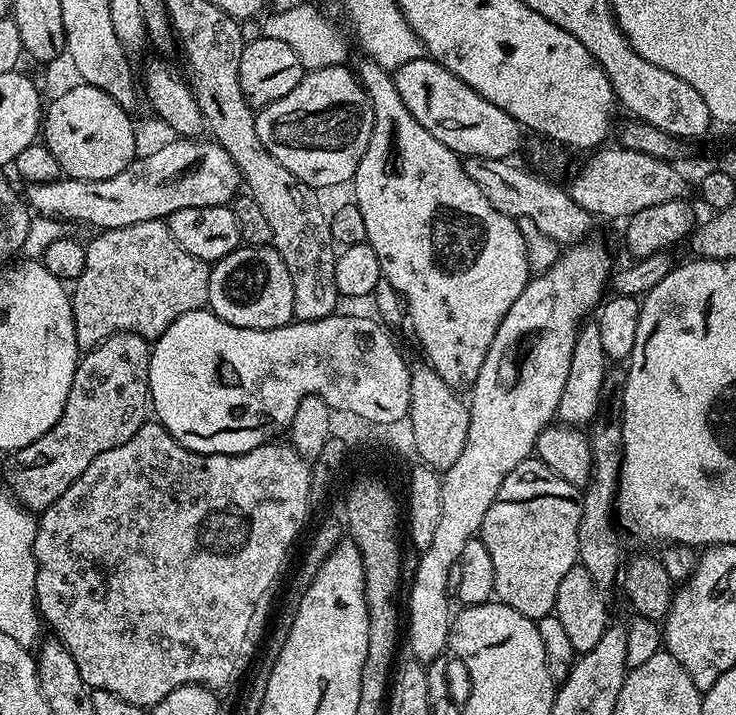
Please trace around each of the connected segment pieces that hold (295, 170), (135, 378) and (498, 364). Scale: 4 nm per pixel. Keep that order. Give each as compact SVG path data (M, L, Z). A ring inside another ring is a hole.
M348 66L313 68L278 102L256 112L256 129L262 146L302 183L316 189L355 177L358 162L370 146L374 110L353 69Z
M116 332L113 336L108 336L100 344L95 344L92 348L87 349L79 357L76 365L76 373L74 374L74 382L70 386L70 394L66 398L66 406L62 410L62 414L58 418L58 422L54 422L54 426L50 426L50 430L46 430L46 434L42 434L42 438L38 438L34 442L30 442L30 446L15 449L11 453L12 456L4 464L4 480L8 492L11 493L17 501L20 502L29 512L39 514L49 508L54 502L58 502L58 498L62 498L62 494L66 494L66 490L75 480L80 477L82 470L86 470L86 466L90 466L90 462L94 462L94 458L98 458L98 454L102 454L106 450L114 450L114 446L122 446L122 442L130 442L130 438L134 438L134 434L139 430L150 412L150 401L148 399L148 357L150 355L149 341L140 336L136 332Z
M588 243L565 247L554 266L529 279L514 306L506 310L506 318L502 318L498 334L494 334L494 342L490 342L490 350L486 350L486 362L482 362L482 370L478 370L478 378L472 383L472 400L468 404L469 432L462 454L449 469L442 472L442 518L434 530L430 546L419 553L420 561L412 576L412 589L406 592L406 644L408 640L411 659L419 664L433 664L445 655L448 648L448 636L452 633L454 619L454 608L448 605L450 577L459 565L462 549L466 542L477 539L486 510L490 510L502 482L506 482L506 474L533 455L536 435L557 419L558 402L562 398L562 386L566 386L566 374L570 374L570 354L574 354L574 342L580 325L585 323L587 316L584 315L605 299L614 272L607 250L600 244Z

